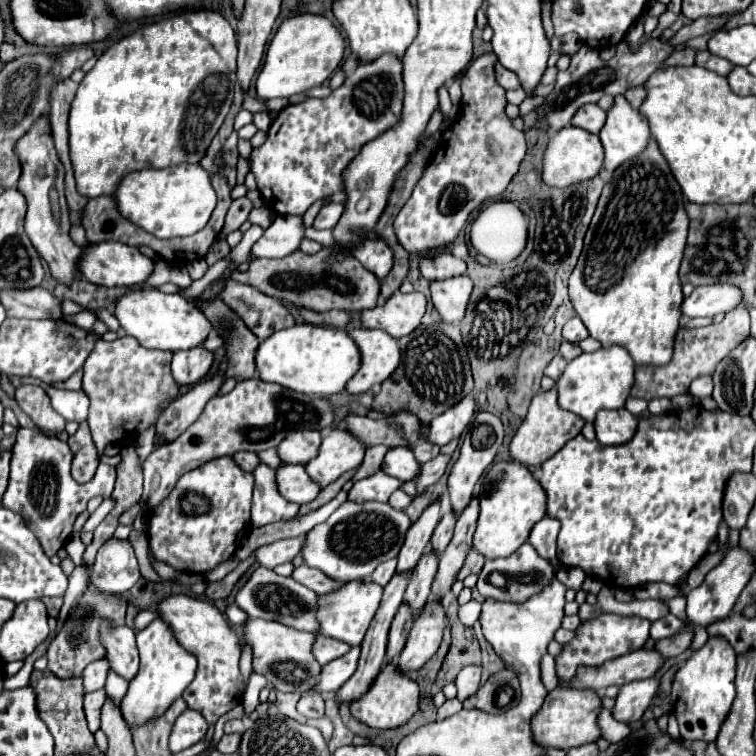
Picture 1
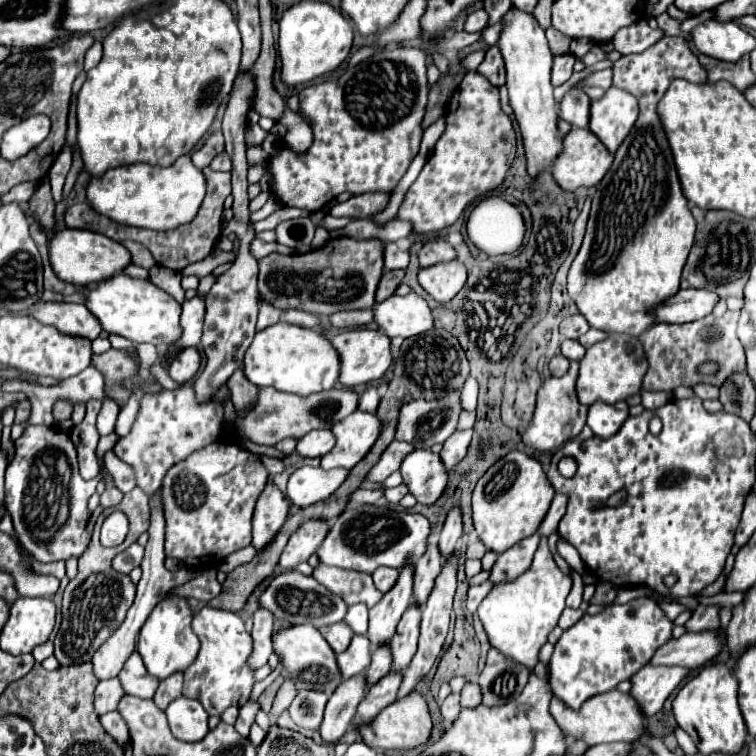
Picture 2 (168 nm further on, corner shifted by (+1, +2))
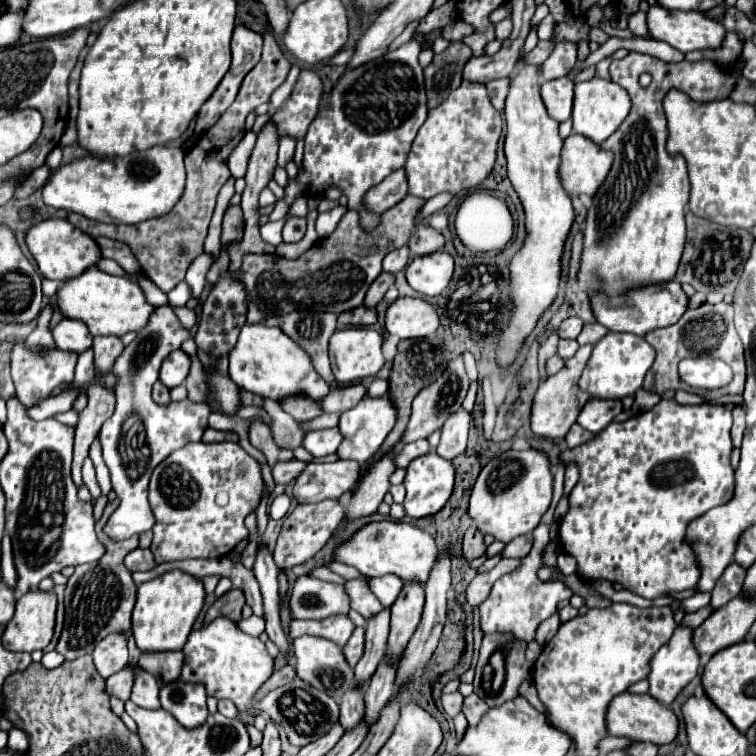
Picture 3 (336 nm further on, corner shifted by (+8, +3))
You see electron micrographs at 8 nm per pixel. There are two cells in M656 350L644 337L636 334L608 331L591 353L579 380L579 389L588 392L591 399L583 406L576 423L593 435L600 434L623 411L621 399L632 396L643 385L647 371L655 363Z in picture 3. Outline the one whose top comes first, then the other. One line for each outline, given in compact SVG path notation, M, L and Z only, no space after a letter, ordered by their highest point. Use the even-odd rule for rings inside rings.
M608 331L594 345L591 357L580 376L579 389L599 399L621 400L627 396L634 397L642 387L647 371L655 363L655 357L656 350L644 337Z
M591 397L583 406L576 423L593 435L600 434L623 411L621 400Z

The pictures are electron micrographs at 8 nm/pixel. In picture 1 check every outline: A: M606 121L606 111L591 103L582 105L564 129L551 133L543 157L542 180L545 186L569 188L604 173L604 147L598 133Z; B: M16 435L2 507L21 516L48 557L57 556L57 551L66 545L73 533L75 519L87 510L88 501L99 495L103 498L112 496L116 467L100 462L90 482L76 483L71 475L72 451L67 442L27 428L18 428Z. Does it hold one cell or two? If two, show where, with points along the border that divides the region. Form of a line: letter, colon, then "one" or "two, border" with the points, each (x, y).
A: two, border (570, 125), (572, 124), (597, 134)
B: one

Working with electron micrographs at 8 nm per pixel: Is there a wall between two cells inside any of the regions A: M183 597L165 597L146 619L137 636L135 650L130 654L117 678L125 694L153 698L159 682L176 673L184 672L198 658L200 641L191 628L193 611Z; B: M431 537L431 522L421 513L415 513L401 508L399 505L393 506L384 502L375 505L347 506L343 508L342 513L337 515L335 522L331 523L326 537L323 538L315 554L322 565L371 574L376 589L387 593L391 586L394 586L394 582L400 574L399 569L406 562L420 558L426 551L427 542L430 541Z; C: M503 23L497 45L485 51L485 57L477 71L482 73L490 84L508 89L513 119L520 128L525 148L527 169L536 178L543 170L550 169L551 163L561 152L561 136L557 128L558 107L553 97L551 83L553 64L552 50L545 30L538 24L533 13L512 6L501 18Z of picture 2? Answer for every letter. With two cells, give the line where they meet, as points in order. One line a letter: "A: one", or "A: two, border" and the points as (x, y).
A: two, border (135, 650), (140, 655), (146, 671), (159, 681)
B: two, border (398, 569), (392, 566), (381, 565), (370, 573)
C: two, border (497, 45), (504, 63), (506, 73), (505, 85)

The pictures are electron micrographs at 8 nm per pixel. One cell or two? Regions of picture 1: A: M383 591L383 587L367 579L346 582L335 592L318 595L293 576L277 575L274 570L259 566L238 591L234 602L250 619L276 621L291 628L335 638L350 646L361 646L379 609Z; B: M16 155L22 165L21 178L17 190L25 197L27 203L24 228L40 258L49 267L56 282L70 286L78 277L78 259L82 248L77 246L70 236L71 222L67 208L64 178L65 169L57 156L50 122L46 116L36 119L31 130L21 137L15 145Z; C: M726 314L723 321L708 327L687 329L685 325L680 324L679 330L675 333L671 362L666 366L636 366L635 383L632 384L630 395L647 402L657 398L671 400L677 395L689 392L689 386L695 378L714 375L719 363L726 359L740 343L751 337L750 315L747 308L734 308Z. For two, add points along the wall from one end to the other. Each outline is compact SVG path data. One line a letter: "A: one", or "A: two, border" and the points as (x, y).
A: two, border (320, 595), (315, 608), (315, 619), (319, 625), (320, 633)
B: one
C: one

